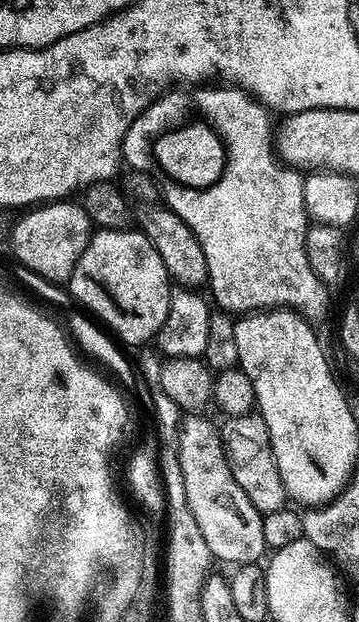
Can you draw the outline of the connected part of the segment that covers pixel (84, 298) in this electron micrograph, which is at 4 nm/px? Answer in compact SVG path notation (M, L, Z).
M139 229L97 230L86 245L82 257L78 257L78 265L74 265L74 273L68 279L66 287L71 298L76 303L80 302L80 307L85 312L95 316L124 345L148 345L155 340L156 334L166 321L166 313L170 313L170 301L174 290L166 265L162 265L162 257L158 257L158 249L150 245L148 238Z

